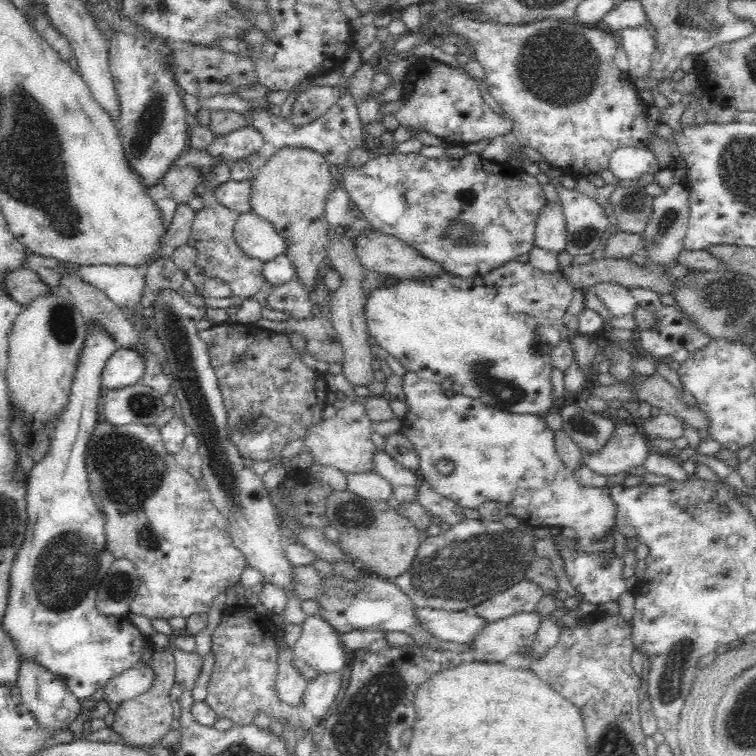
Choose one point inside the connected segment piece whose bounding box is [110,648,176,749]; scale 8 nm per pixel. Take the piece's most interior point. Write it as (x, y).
(142, 722)

